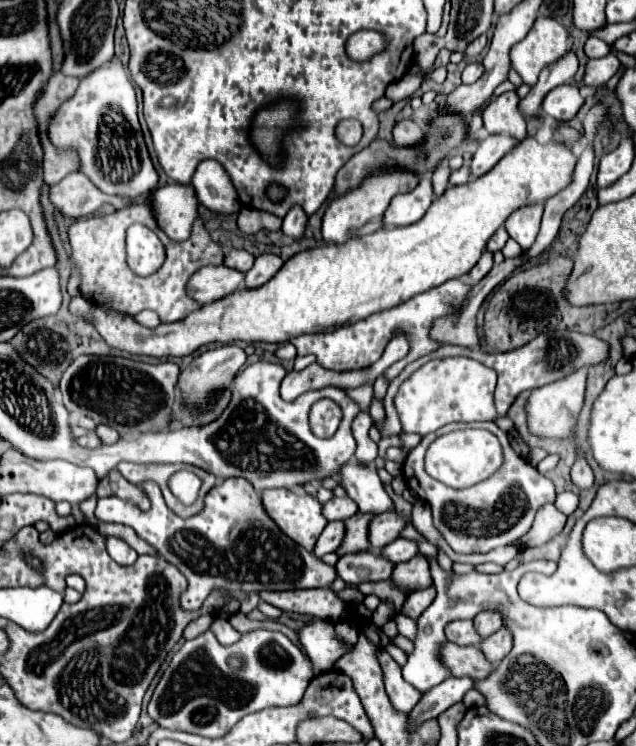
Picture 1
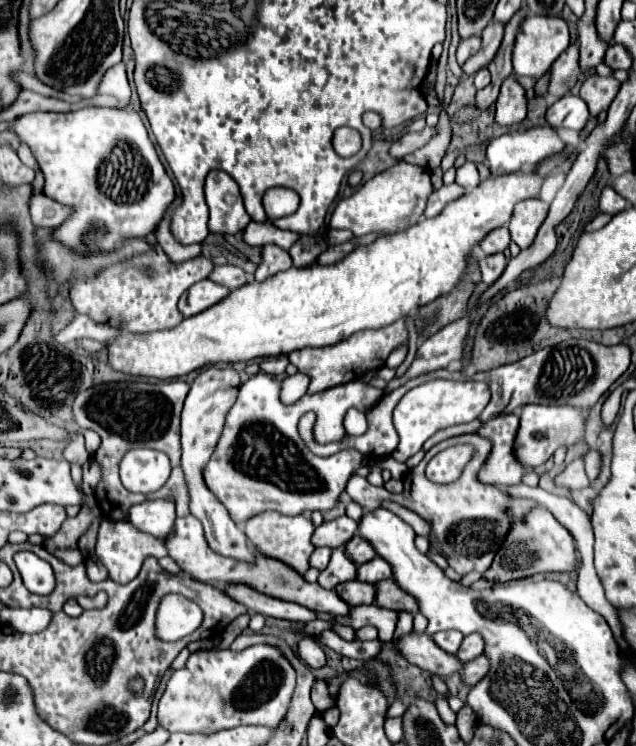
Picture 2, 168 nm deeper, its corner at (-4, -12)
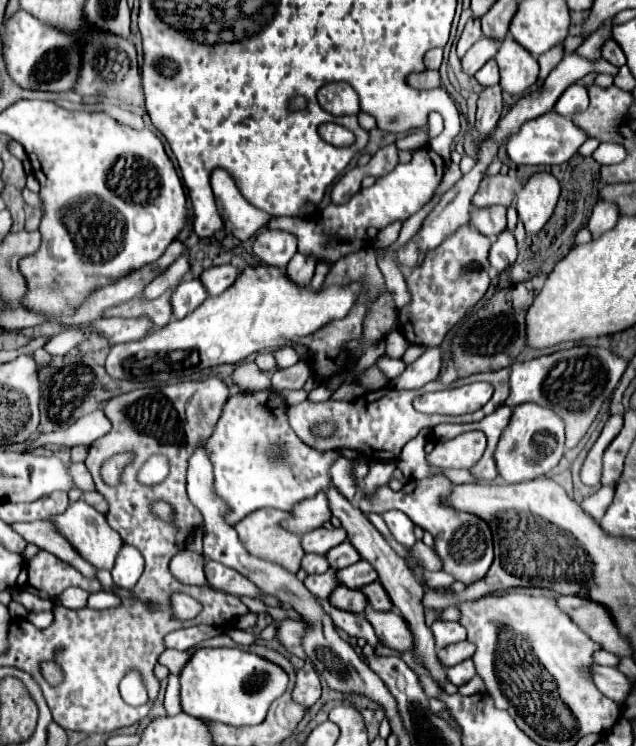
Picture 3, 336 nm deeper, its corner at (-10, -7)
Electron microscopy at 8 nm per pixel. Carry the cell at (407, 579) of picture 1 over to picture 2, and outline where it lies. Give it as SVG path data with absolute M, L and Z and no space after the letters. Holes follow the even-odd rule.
M388 578L388 580L380 580L376 582L378 590L376 590L376 602L382 608L388 610L406 610L406 612L418 612L418 600L408 596L406 590L402 590L396 580Z

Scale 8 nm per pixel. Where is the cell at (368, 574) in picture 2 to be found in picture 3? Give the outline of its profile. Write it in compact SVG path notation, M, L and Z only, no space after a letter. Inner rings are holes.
M360 559L358 563L354 563L354 565L346 567L346 569L340 569L336 573L338 585L344 585L344 587L362 587L362 585L368 585L368 583L372 583L376 579L378 579L376 571L364 559Z

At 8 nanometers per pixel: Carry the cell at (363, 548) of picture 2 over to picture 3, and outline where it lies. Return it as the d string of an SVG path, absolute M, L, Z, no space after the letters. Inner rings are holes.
M344 541L344 543L336 545L336 547L332 547L332 551L326 553L326 559L328 559L332 569L344 569L344 567L350 567L352 563L360 561L360 555L350 543Z

